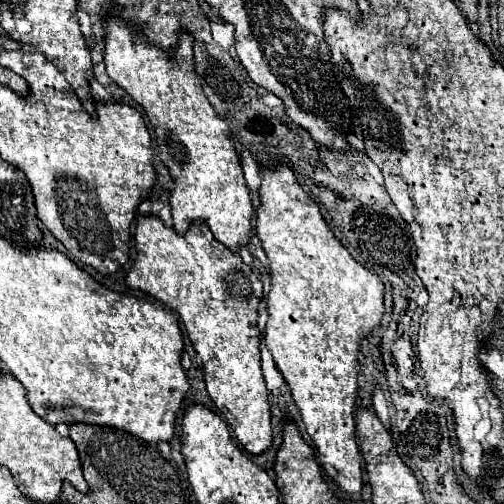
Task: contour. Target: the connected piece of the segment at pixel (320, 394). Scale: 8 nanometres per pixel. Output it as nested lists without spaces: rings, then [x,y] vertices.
[[[279,166],[275,170],[265,170],[261,172],[261,206],[257,210],[257,222],[255,222],[255,230],[257,230],[257,236],[267,252],[267,258],[269,258],[269,266],[271,266],[271,292],[267,294],[267,312],[269,312],[269,320],[267,320],[267,328],[265,328],[265,344],[267,344],[267,350],[271,352],[273,356],[273,362],[277,364],[281,376],[285,378],[285,382],[289,384],[291,388],[291,394],[293,394],[293,400],[301,412],[301,418],[303,418],[303,424],[305,424],[305,430],[307,434],[311,436],[315,448],[317,448],[317,454],[319,454],[319,462],[325,470],[325,474],[331,478],[331,482],[353,502],[359,502],[361,500],[361,454],[359,454],[359,448],[357,448],[357,442],[355,442],[355,400],[357,400],[357,390],[359,390],[359,384],[357,384],[357,354],[359,354],[359,346],[361,342],[379,326],[383,314],[385,314],[385,306],[383,306],[383,296],[385,296],[385,286],[381,282],[379,276],[371,274],[367,268],[363,268],[357,260],[351,258],[351,254],[345,250],[345,246],[333,236],[331,228],[325,224],[323,216],[321,216],[321,210],[319,206],[303,192],[303,188],[297,184],[295,180],[295,174],[287,168],[287,166]]]

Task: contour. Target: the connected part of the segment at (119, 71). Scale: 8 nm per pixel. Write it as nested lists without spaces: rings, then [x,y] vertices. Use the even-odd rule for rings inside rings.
[[[109,18],[105,24],[105,42],[107,74],[145,110],[157,134],[159,156],[173,176],[173,228],[185,234],[195,220],[203,220],[213,236],[229,250],[237,252],[239,246],[247,246],[253,232],[253,206],[243,178],[241,158],[235,150],[229,124],[217,116],[203,94],[193,68],[189,34],[179,36],[177,58],[169,58],[167,52],[147,40],[139,40],[135,28],[129,28],[119,18]]]

